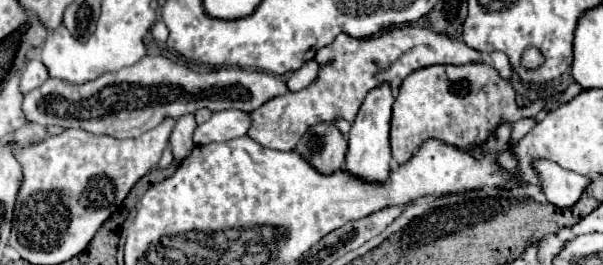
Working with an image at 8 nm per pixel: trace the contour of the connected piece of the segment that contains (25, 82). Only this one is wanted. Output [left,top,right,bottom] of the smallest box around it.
[21,61,47,93]

